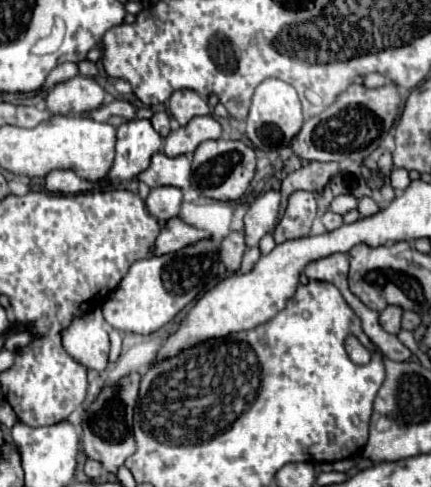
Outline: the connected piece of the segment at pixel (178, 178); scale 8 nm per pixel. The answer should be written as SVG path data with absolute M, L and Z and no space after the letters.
M159 151L153 155L151 167L139 173L137 177L149 187L173 185L185 191L189 189L189 179L191 179L191 159L187 155L167 157L163 151Z

